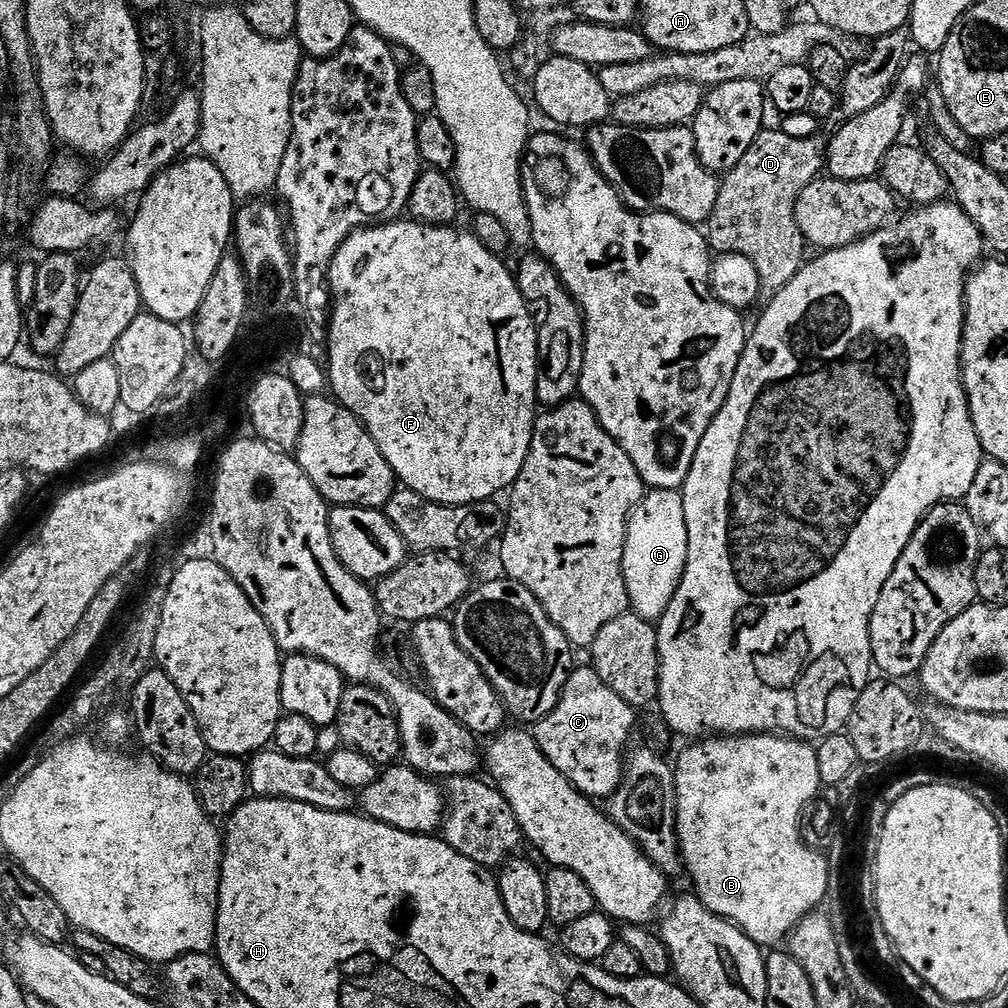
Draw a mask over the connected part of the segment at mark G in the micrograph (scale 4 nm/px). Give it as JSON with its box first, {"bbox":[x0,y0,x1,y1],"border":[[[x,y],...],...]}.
{"bbox":[622,486,690,621],"border":[[[668,486],[649,491],[628,517],[628,533],[624,539],[622,581],[628,592],[627,603],[631,611],[643,620],[659,621],[661,614],[670,606],[680,585],[684,568],[690,562],[688,547],[688,522],[685,497]]]}

